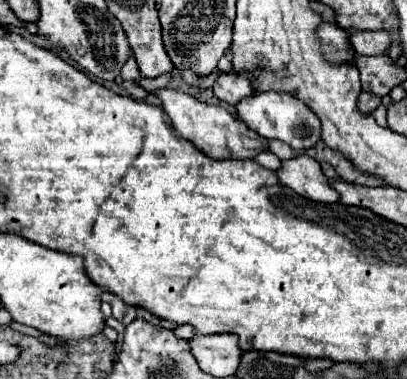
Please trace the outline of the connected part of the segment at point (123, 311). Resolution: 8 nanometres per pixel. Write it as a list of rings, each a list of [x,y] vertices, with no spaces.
[[[103,293],[101,295],[101,301],[111,304],[112,316],[124,325],[128,325],[137,317],[136,307],[126,304],[114,294]]]

